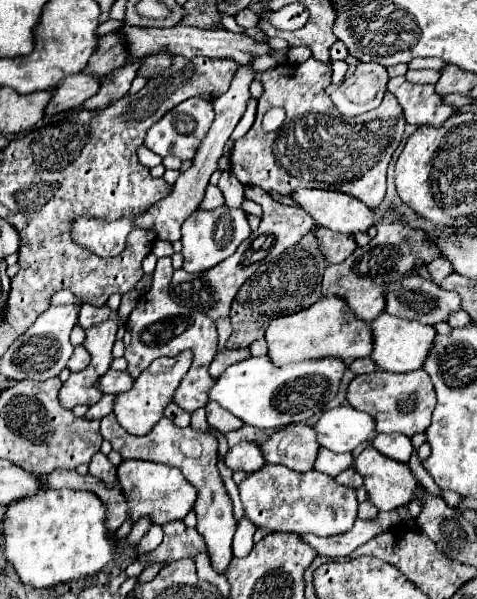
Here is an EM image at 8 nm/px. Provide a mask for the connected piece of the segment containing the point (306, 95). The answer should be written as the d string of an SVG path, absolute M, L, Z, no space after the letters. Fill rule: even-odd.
M314 57L304 61L302 65L278 65L262 73L264 93L258 99L258 113L252 129L234 143L230 153L230 169L242 185L258 185L264 191L276 191L282 197L292 197L292 193L300 187L308 189L334 189L348 195L358 197L370 209L376 209L384 195L386 195L386 167L390 163L392 153L396 151L400 137L404 133L404 115L402 107L398 105L392 93L386 93L380 107L358 115L358 117L344 117L338 113L336 105L332 103L330 95L324 91L328 83L332 83L332 65L322 63ZM268 107L284 107L286 121L274 133L266 133L262 129L262 115Z

